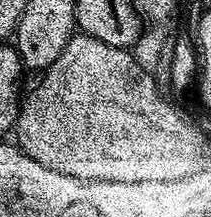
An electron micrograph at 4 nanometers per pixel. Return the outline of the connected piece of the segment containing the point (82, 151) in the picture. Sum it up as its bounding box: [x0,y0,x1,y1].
[16,35,174,183]

